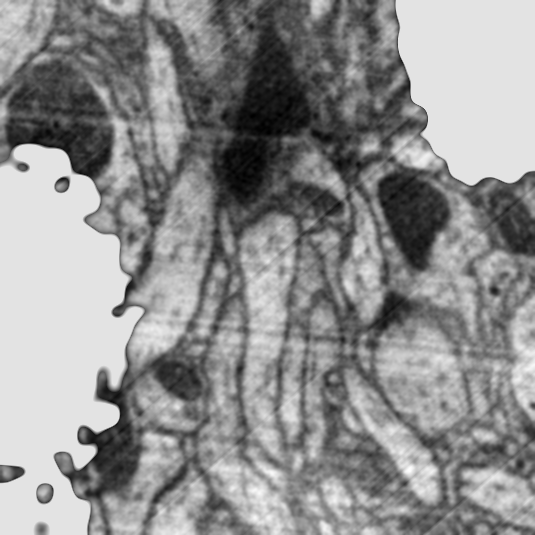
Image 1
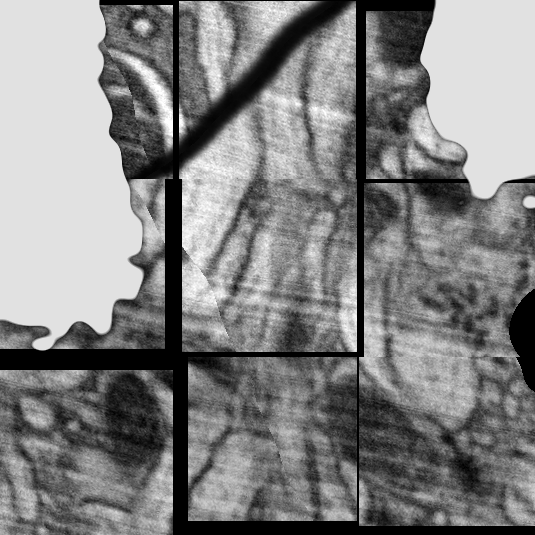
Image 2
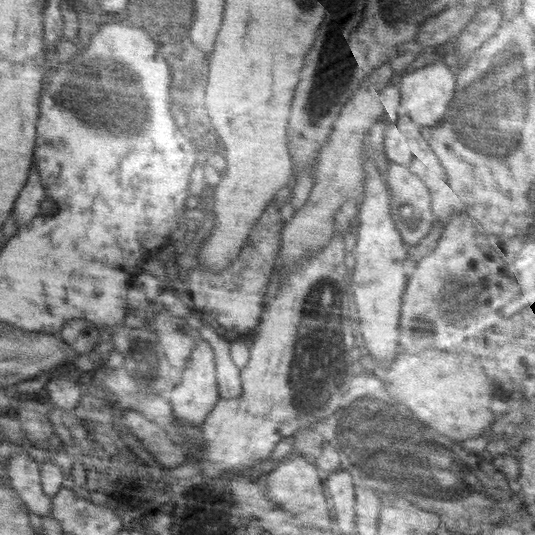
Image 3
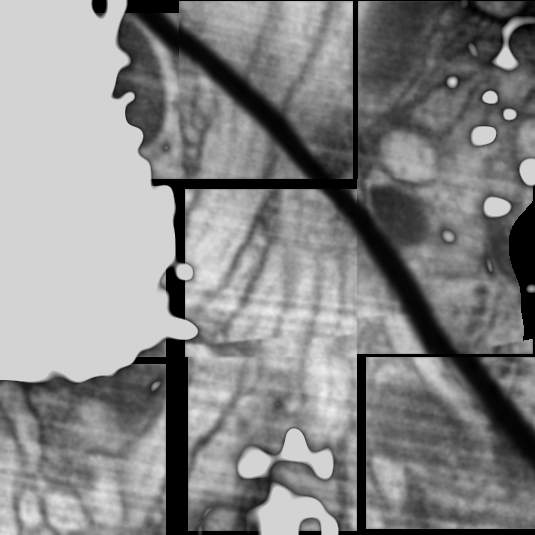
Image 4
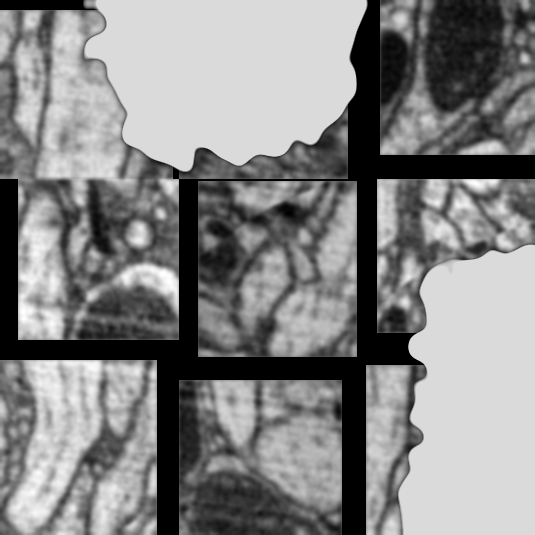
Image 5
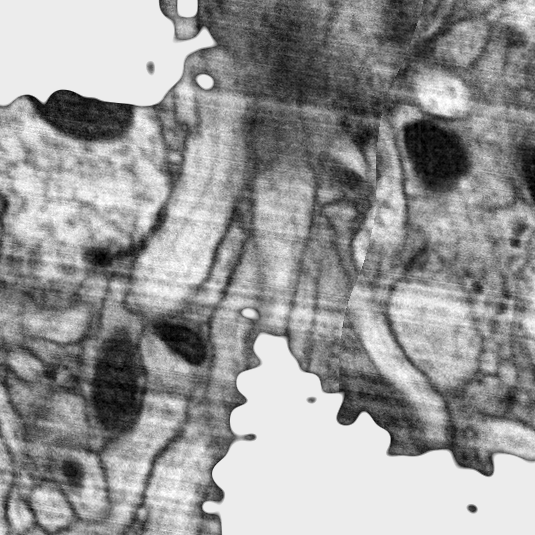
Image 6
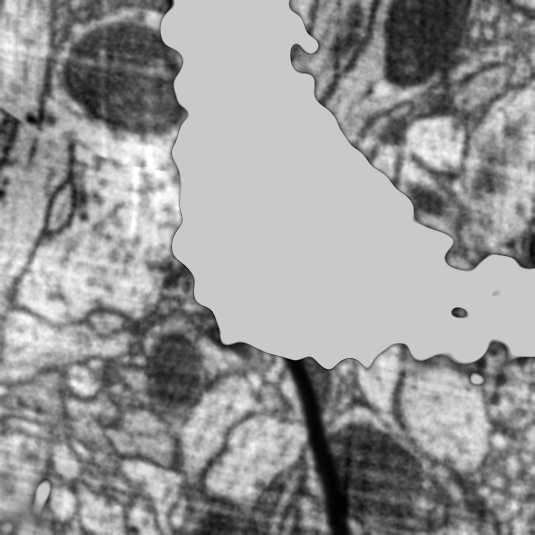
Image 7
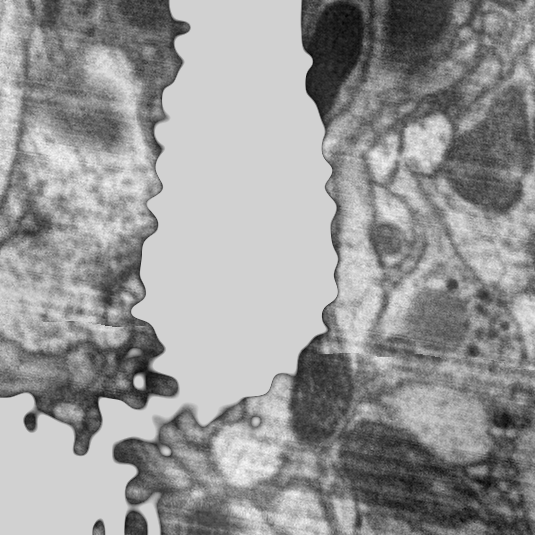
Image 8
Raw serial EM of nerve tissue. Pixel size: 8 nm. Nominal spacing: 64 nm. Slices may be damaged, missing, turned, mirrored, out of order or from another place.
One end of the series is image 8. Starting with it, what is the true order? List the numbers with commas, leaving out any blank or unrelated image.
8, 3, 5, 7, 2, 4, 6, 1

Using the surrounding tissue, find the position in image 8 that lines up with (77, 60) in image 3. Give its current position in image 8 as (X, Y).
(59, 76)

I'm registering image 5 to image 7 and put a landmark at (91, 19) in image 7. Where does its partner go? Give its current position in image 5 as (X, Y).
(99, 276)

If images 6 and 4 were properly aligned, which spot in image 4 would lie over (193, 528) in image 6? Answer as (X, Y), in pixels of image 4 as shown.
(231, 521)

